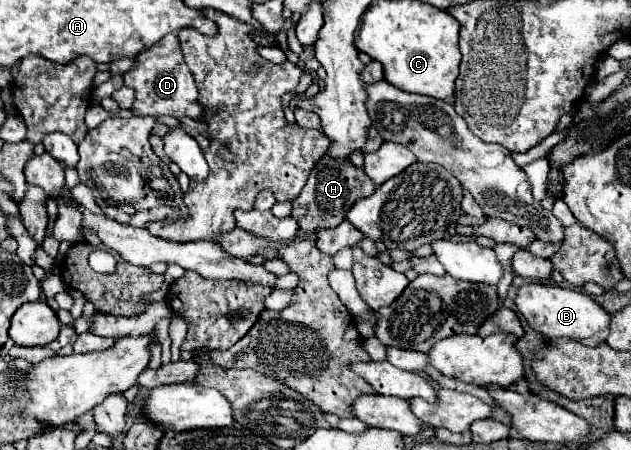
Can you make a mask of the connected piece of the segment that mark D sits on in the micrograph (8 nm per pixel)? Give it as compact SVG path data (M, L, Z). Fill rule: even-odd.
M174 33L166 35L164 39L160 39L160 43L156 43L154 47L150 47L148 51L136 57L134 67L124 73L124 85L132 87L136 93L136 99L132 105L136 115L142 115L142 117L172 115L176 119L182 119L182 117L198 119L202 115L202 105L196 101L198 93L196 93L194 77L182 59L180 43Z

